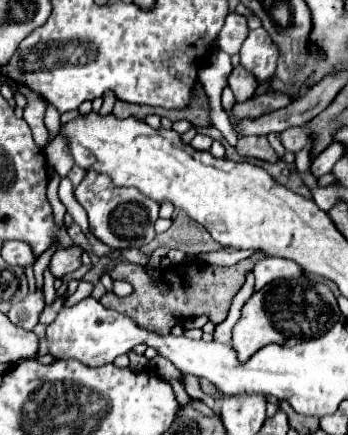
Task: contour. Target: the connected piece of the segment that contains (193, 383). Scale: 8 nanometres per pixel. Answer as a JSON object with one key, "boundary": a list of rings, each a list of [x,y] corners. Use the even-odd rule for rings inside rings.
{"boundary":[[[184,374],[181,381],[185,386],[187,393],[189,393],[193,400],[202,401],[210,408],[215,409],[215,400],[212,398],[212,396],[208,395],[201,389],[199,379],[196,376]]]}

